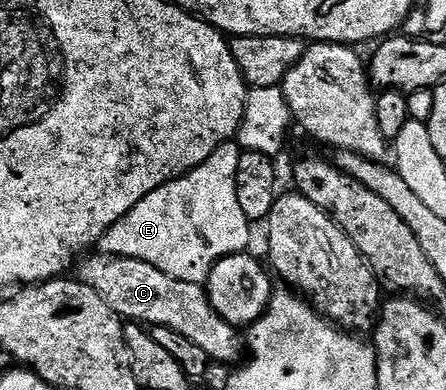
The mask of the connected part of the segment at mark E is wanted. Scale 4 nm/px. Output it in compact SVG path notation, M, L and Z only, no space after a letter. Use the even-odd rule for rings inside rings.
M235 142L222 144L192 172L170 180L165 186L153 190L153 194L145 194L145 198L141 198L141 202L137 202L137 206L133 206L133 210L125 214L125 218L117 221L102 236L97 245L98 251L111 257L144 260L181 282L206 285L207 276L216 262L224 260L226 256L246 253L247 243L251 240L253 224L245 216L241 202L238 201L238 184L235 181L240 155L241 148L238 148Z

